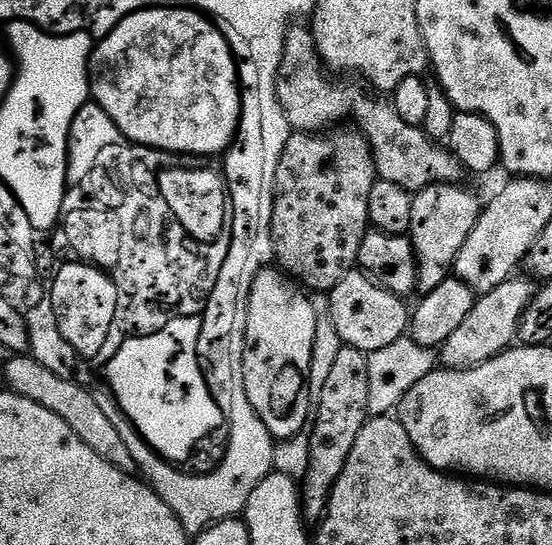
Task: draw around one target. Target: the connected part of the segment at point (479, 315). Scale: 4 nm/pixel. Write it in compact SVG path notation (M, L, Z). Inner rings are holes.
M511 278L503 282L503 286L495 286L495 290L491 290L487 295L476 297L476 304L467 318L439 348L439 360L444 367L474 368L495 358L500 352L514 347L518 339L517 327L521 324L523 314L532 302L535 291L532 279L517 279Z

